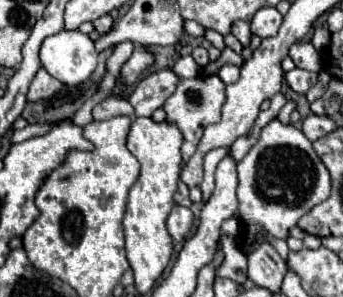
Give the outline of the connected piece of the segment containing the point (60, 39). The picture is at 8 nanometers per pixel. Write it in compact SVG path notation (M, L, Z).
M61 30L41 44L43 68L67 86L85 82L97 66L97 56L93 40L79 30Z

